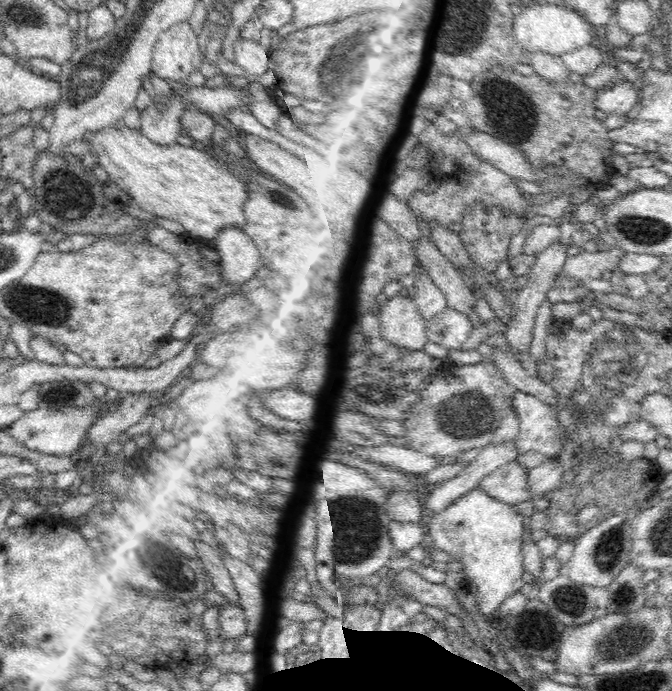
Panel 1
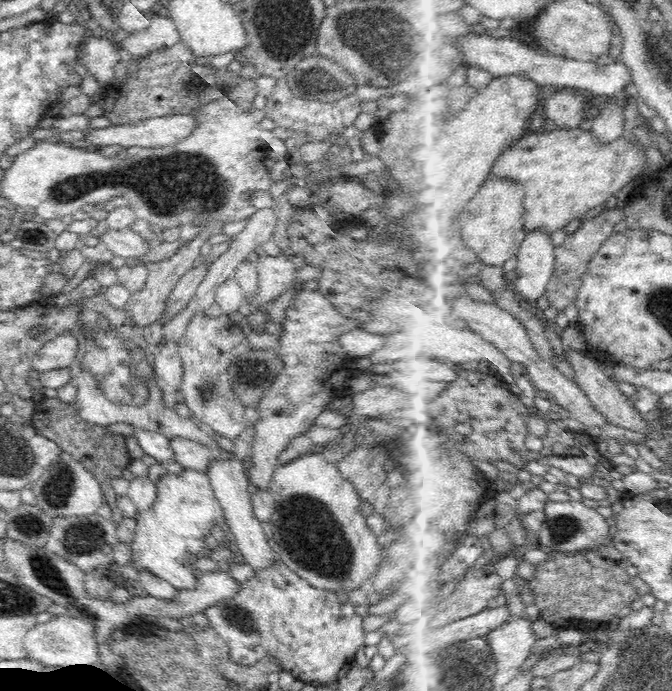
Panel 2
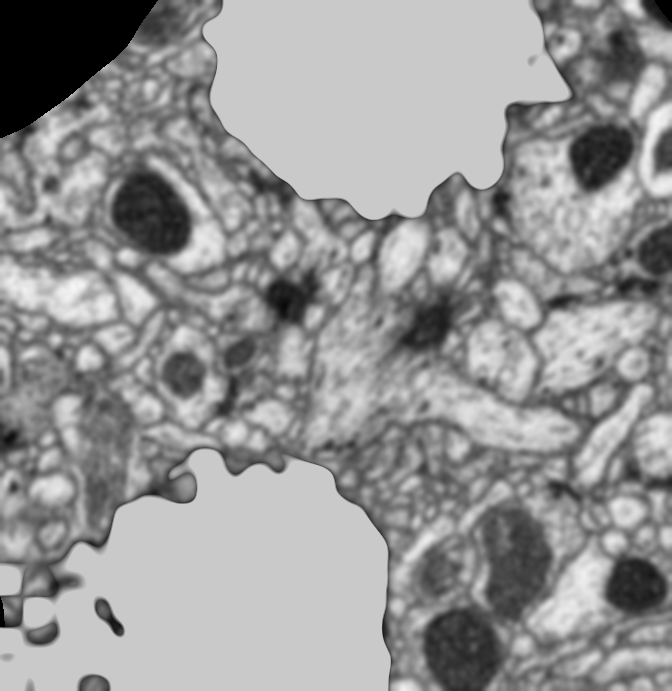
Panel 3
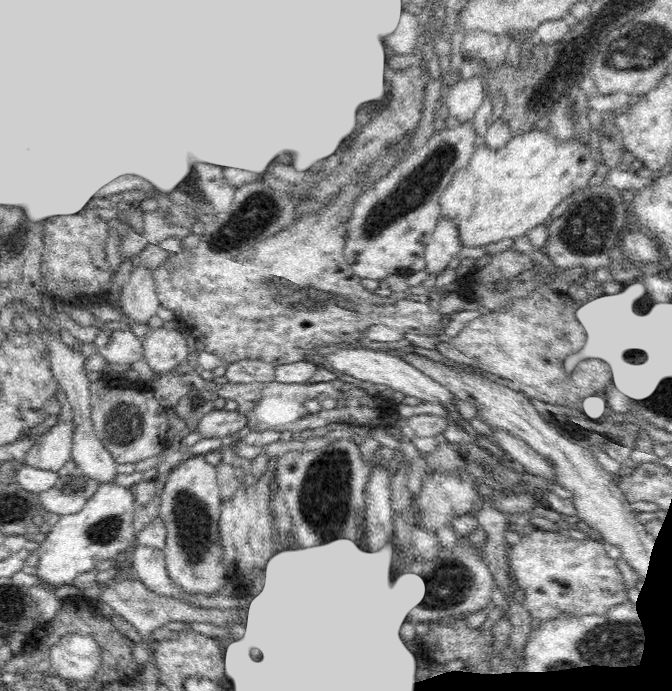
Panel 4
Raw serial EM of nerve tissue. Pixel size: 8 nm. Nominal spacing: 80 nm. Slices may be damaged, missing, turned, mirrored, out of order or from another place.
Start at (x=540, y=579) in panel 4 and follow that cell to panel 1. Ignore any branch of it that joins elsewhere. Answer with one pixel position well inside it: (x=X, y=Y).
(x=28, y=589)

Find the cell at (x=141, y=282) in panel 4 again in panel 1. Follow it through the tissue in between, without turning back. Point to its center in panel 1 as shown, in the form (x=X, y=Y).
(x=431, y=300)

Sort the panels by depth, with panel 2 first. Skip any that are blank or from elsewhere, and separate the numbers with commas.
2, 3, 1, 4

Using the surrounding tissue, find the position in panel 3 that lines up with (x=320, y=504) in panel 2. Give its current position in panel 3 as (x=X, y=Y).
(x=186, y=223)

